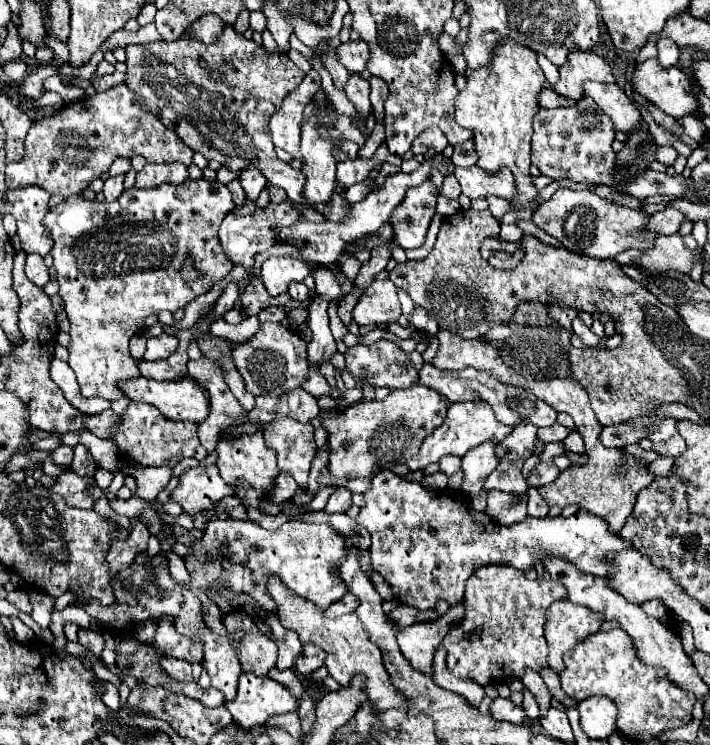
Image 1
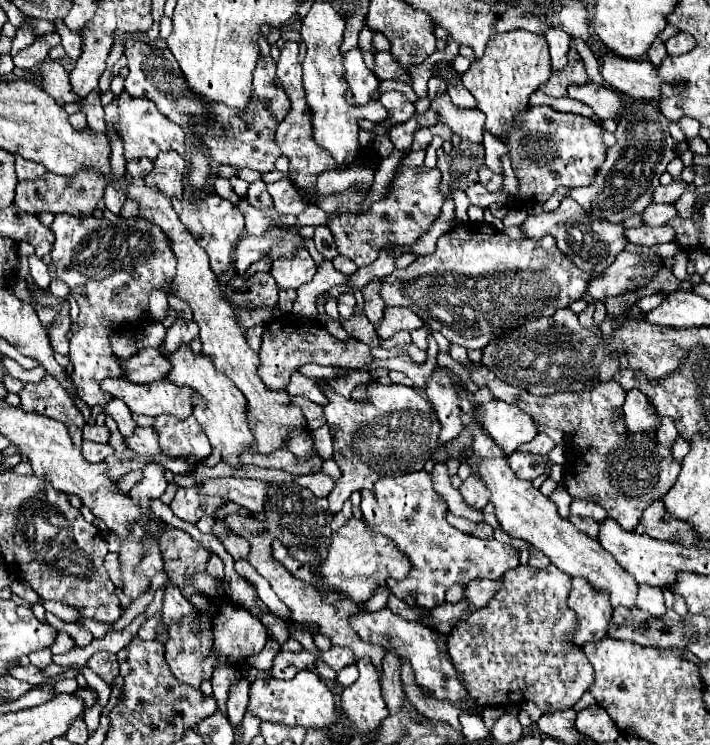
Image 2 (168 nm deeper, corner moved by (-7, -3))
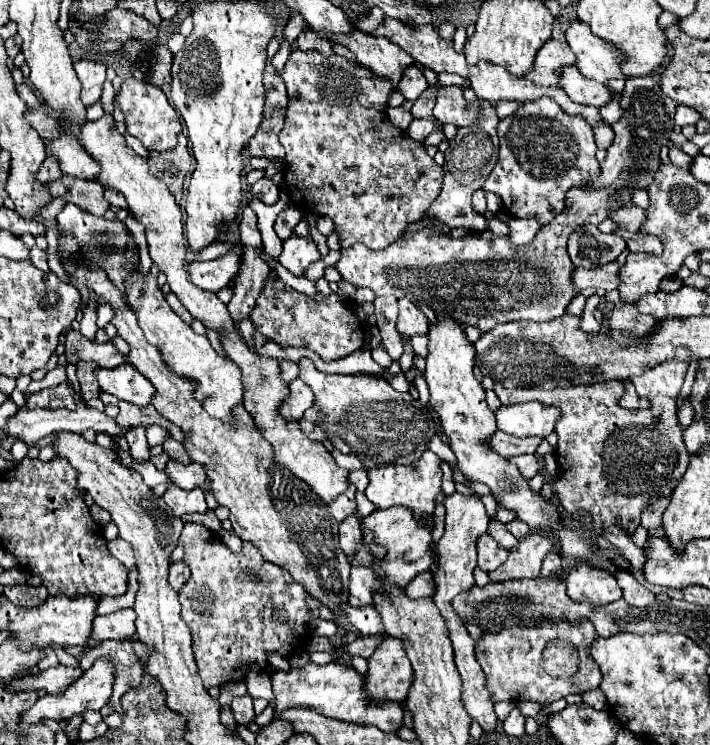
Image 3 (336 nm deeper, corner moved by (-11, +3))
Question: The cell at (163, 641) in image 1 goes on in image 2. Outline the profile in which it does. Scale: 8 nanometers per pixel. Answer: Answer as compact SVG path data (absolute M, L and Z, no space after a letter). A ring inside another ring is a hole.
M177 586L167 588L165 598L163 598L163 624L165 626L177 624L183 616L195 618L197 616L195 608L183 598L183 594L181 594L181 590L177 590Z

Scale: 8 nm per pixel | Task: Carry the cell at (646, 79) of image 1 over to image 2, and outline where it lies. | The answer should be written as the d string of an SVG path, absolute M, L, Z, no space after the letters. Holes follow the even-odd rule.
M615 54L603 56L603 78L605 84L633 98L661 102L661 84L657 66L651 62L623 60Z

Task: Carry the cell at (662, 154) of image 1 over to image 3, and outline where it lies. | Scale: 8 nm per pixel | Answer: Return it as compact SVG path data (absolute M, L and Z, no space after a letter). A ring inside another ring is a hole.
M671 148L669 150L669 158L671 158L671 162L675 162L677 166L683 166L683 168L691 168L691 156L689 154L685 154L681 148Z

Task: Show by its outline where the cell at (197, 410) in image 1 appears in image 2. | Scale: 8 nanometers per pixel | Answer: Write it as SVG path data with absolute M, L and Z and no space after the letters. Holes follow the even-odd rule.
M119 378L103 380L101 388L123 400L135 414L173 414L175 418L185 420L193 414L195 406L195 390L187 386L177 386L171 380L155 384L133 384L125 378Z

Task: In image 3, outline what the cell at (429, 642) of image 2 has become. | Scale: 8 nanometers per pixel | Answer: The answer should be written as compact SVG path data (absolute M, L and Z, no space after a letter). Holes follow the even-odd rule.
M353 566L349 574L349 604L351 606L367 606L371 602L371 594L375 590L375 574L371 568Z

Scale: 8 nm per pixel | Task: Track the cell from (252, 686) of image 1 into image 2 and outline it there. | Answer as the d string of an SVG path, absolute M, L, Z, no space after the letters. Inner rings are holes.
M303 670L291 680L257 678L251 684L247 710L253 716L257 716L259 720L267 720L273 724L285 724L285 726L299 724L305 728L327 728L329 724L335 724L335 720L337 720L333 692L325 686L325 682L313 670Z

